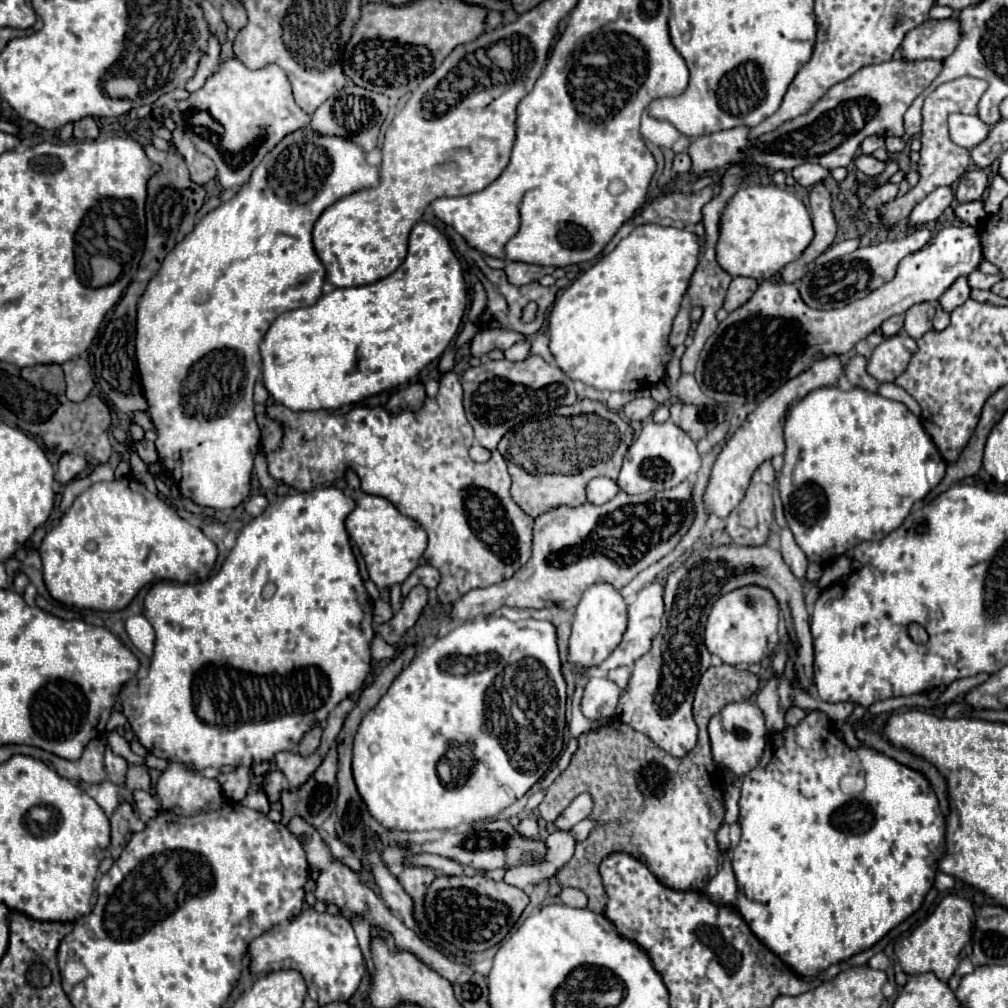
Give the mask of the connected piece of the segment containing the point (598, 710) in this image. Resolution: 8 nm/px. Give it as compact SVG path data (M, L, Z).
M590 677L582 697L582 713L588 719L602 719L614 715L622 691L620 687L604 677Z

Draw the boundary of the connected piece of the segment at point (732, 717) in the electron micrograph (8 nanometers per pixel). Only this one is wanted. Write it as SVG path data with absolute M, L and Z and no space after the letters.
M738 701L738 703L726 705L720 713L716 713L710 719L708 733L712 741L714 761L720 767L732 769L738 775L746 775L760 763L760 757L766 747L766 737L768 737L768 731L764 725L764 713L756 703L750 703L750 701Z

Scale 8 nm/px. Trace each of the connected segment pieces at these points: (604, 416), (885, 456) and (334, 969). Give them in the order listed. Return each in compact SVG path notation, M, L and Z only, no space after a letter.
M590 399L558 407L544 419L524 423L516 433L512 429L498 445L512 477L512 499L518 505L526 505L526 513L532 517L558 505L576 507L586 503L586 483L598 475L618 477L632 437L632 427L618 413Z
M838 386L822 387L808 393L790 409L784 441L786 451L784 467L778 477L778 491L786 523L808 561L822 567L828 565L826 561L844 555L858 543L882 539L886 533L898 529L912 505L924 499L946 471L946 461L924 431L920 419L912 415L906 405L862 387L852 387L850 391L842 391Z
M304 909L296 919L276 925L262 937L254 939L250 943L250 957L252 975L280 969L300 971L310 989L310 999L318 1001L320 1005L348 1001L358 989L366 971L352 923L342 915L318 913L314 909Z

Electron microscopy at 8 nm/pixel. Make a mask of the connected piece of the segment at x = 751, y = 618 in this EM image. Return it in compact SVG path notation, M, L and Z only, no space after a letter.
M746 585L722 595L710 609L704 645L712 655L718 655L726 665L752 665L766 659L779 642L778 601L770 589Z

